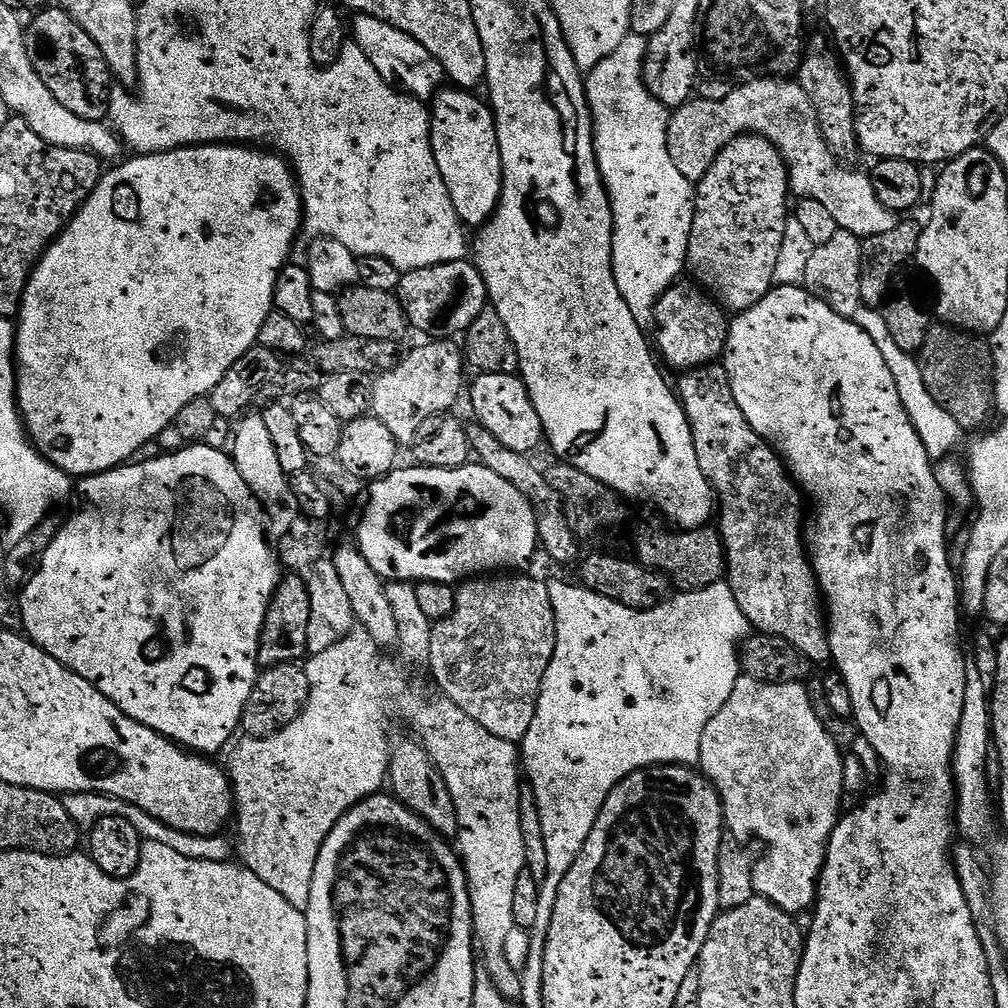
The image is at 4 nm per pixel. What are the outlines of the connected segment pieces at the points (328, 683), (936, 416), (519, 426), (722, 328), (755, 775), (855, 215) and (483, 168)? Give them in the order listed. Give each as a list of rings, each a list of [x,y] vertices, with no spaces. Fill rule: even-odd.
[[[354,630],[346,638],[342,638],[342,642],[338,642],[334,646],[330,646],[330,650],[322,650],[322,654],[317,656],[309,655],[303,670],[308,675],[310,682],[310,698],[306,702],[306,706],[298,714],[298,718],[294,718],[294,722],[290,722],[280,732],[275,732],[273,736],[249,736],[243,737],[244,741],[236,748],[236,753],[232,756],[232,761],[226,764],[226,771],[232,781],[232,794],[234,797],[234,825],[236,824],[236,832],[240,835],[240,856],[243,867],[249,868],[254,874],[258,874],[258,878],[262,878],[262,882],[266,882],[266,886],[270,886],[274,890],[278,890],[278,894],[282,894],[282,898],[286,898],[286,902],[290,902],[295,908],[301,910],[307,909],[308,899],[310,898],[310,884],[314,882],[314,866],[318,862],[318,854],[322,850],[322,846],[326,842],[326,838],[330,834],[330,830],[334,830],[334,826],[351,810],[356,804],[361,804],[370,796],[375,796],[381,791],[380,788],[385,787],[386,781],[390,776],[390,765],[392,762],[393,745],[388,744],[388,723],[391,722],[392,716],[397,716],[400,720],[412,724],[412,728],[417,732],[419,743],[424,745],[424,749],[430,754],[430,758],[438,766],[438,770],[442,774],[446,786],[450,790],[450,794],[454,798],[454,806],[458,814],[458,822],[462,831],[459,833],[458,852],[464,862],[464,872],[468,876],[468,893],[472,898],[472,934],[475,943],[478,945],[479,951],[482,953],[482,968],[488,973],[488,977],[494,982],[494,986],[498,986],[498,990],[507,1000],[522,1000],[522,982],[520,981],[520,973],[517,969],[510,966],[510,962],[506,959],[506,938],[510,934],[510,930],[514,930],[517,926],[514,922],[514,886],[518,882],[518,874],[526,871],[524,867],[524,859],[526,858],[526,850],[522,842],[522,822],[520,821],[520,790],[522,787],[522,752],[515,743],[498,738],[495,734],[490,734],[486,727],[480,726],[474,718],[470,718],[469,714],[459,708],[450,699],[439,698],[440,700],[427,700],[414,685],[408,681],[408,676],[391,660],[391,655],[385,654],[380,645],[376,644],[374,638],[365,630]]]
[[[865,311],[862,323],[870,334],[870,338],[874,338],[878,350],[882,350],[882,358],[886,358],[886,366],[890,366],[890,374],[894,374],[894,382],[898,382],[898,394],[906,406],[906,412],[910,414],[914,422],[914,428],[918,430],[926,446],[928,457],[933,462],[943,460],[944,457],[951,457],[960,444],[961,426],[957,420],[950,418],[950,414],[946,414],[944,407],[926,390],[926,382],[922,382],[922,370],[917,357],[913,353],[902,350],[898,342],[894,342],[894,338],[890,336],[890,330],[886,328],[884,317],[879,311]]]
[[[481,372],[475,378],[477,380],[473,384],[471,381],[470,384],[470,392],[472,388],[472,412],[476,415],[473,416],[475,423],[481,424],[486,430],[490,430],[490,434],[494,434],[494,438],[498,438],[498,442],[502,442],[502,446],[506,446],[509,450],[525,454],[535,453],[535,448],[539,444],[543,445],[546,437],[542,418],[538,418],[538,410],[534,408],[534,402],[526,390],[524,381],[520,379],[519,375],[490,374],[489,372]]]
[[[677,282],[665,290],[656,303],[654,321],[654,344],[662,360],[664,355],[663,363],[668,363],[672,368],[680,368],[679,370],[701,368],[704,364],[719,361],[724,355],[730,323],[725,309],[709,293],[695,283],[684,283]]]
[[[740,675],[734,686],[734,694],[730,694],[726,706],[722,706],[722,710],[718,710],[718,714],[714,714],[714,718],[710,718],[710,722],[702,734],[699,762],[699,767],[715,785],[720,794],[720,800],[724,803],[724,822],[730,835],[738,838],[738,842],[742,845],[748,846],[751,845],[751,840],[757,840],[764,847],[764,853],[758,856],[752,865],[756,895],[764,896],[782,910],[793,914],[801,914],[800,912],[804,911],[807,913],[816,903],[816,889],[820,882],[820,871],[824,868],[824,855],[828,849],[832,831],[836,828],[836,822],[842,815],[840,799],[845,799],[846,796],[844,790],[844,756],[841,745],[834,743],[832,735],[822,726],[822,722],[812,705],[809,689],[806,690],[804,687],[803,683],[767,684],[761,680],[755,680],[750,675]]]
[[[792,78],[768,79],[772,80],[752,80],[741,88],[740,85],[733,87],[732,92],[721,100],[693,98],[671,113],[668,149],[682,178],[698,182],[706,170],[710,170],[720,151],[739,136],[765,136],[784,156],[791,195],[822,202],[822,206],[830,209],[841,232],[863,238],[894,230],[897,213],[882,204],[874,192],[871,175],[867,171],[851,172],[840,157],[829,150],[816,120],[814,106],[810,98],[806,98],[806,90]]]
[[[444,86],[430,104],[432,149],[442,182],[446,182],[450,202],[454,202],[460,223],[472,230],[488,223],[500,205],[500,195],[504,189],[504,167],[496,133],[496,117],[492,115],[491,107],[476,95],[472,90]]]

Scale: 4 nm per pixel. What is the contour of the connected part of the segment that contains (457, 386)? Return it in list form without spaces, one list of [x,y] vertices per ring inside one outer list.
[[[433,339],[425,343],[413,352],[405,351],[392,369],[379,373],[374,379],[371,415],[377,416],[384,426],[389,427],[390,434],[394,434],[397,444],[401,446],[411,445],[414,434],[418,434],[426,418],[455,409],[452,407],[460,391],[466,388],[466,357],[461,345],[451,339]]]

